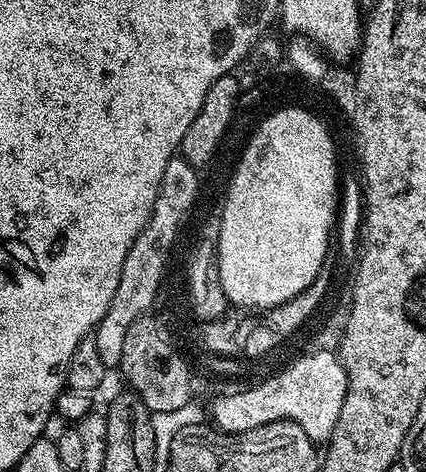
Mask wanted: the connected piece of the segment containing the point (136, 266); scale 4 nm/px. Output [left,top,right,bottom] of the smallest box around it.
[93,156,196,368]

